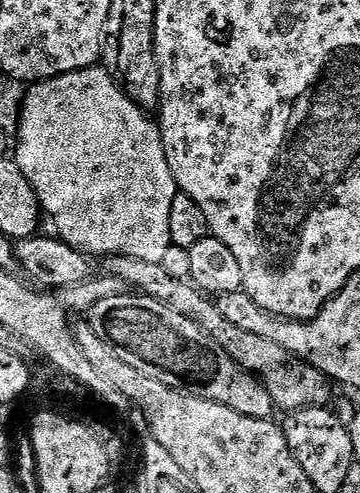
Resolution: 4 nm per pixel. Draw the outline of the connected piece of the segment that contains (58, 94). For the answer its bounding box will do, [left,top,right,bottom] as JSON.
[16,65,180,263]

